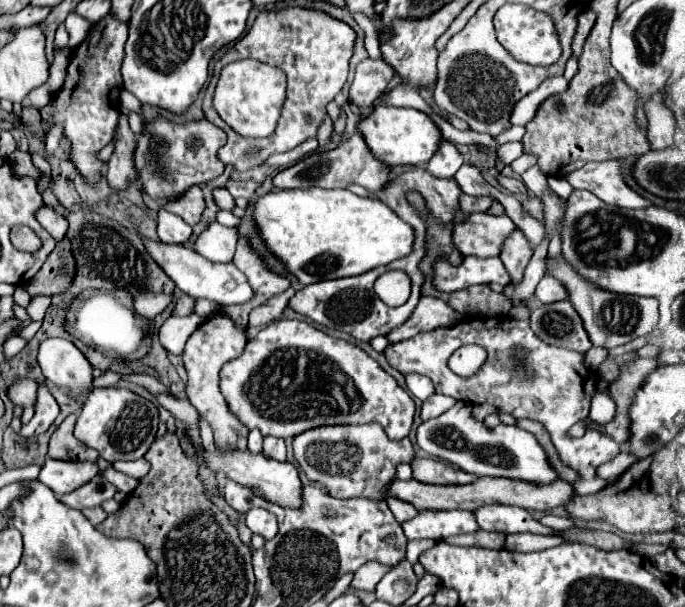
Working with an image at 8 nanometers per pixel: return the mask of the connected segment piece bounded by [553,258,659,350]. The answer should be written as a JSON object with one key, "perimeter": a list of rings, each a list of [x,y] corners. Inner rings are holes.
{"perimeter":[[[563,258],[555,260],[553,276],[559,276],[559,280],[567,284],[569,302],[581,314],[583,326],[593,346],[601,346],[609,350],[615,346],[629,344],[631,340],[649,334],[659,320],[657,300],[639,298],[639,296],[613,296],[613,292],[601,292],[599,288],[593,288],[593,284],[589,284],[587,280],[581,280],[581,276],[577,276],[577,272],[573,272],[573,268],[569,268],[569,264]]]}

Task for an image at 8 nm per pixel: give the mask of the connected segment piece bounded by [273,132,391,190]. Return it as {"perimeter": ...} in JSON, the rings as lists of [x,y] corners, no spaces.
{"perimeter":[[[353,134],[349,140],[341,142],[337,148],[327,150],[327,152],[313,152],[309,156],[305,156],[303,160],[299,160],[297,164],[281,170],[275,178],[273,178],[273,186],[277,190],[291,190],[291,188],[347,188],[349,184],[359,184],[367,190],[381,190],[387,180],[391,178],[389,170],[385,168],[385,164],[381,164],[379,160],[373,158],[373,154],[369,152],[369,148],[365,148],[361,134]]]}

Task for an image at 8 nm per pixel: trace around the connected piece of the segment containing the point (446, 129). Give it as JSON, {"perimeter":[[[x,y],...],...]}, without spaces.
{"perimeter":[[[429,115],[431,119],[436,123],[439,127],[441,133],[444,135],[443,137],[447,138],[454,144],[475,144],[481,143],[487,146],[493,147],[496,151],[500,147],[495,139],[487,134],[487,133],[478,133],[475,131],[460,131],[456,129],[449,122],[441,119],[437,115]]]}

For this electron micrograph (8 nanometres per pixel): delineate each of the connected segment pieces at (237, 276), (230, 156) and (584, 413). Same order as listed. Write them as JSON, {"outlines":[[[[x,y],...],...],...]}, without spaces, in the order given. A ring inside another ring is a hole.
{"outlines":[[[[141,238],[143,242],[145,242],[145,248],[149,250],[149,254],[153,256],[153,260],[157,260],[157,264],[169,274],[169,278],[175,282],[175,286],[181,290],[181,292],[185,292],[185,294],[189,294],[191,298],[207,298],[207,300],[213,300],[213,302],[217,302],[219,306],[227,306],[227,304],[243,304],[243,302],[249,302],[249,300],[253,300],[253,288],[249,286],[249,280],[247,280],[245,274],[235,266],[235,264],[217,264],[217,262],[211,262],[211,260],[207,260],[207,258],[203,258],[203,256],[199,256],[197,252],[193,252],[191,248],[185,248],[185,246],[175,246],[175,244],[161,244],[161,242],[153,242],[153,240],[145,240],[145,238]]],[[[285,8],[281,12],[261,12],[251,26],[251,30],[233,44],[233,48],[215,64],[215,68],[223,68],[225,62],[253,58],[269,66],[277,66],[287,76],[287,106],[281,112],[277,122],[277,130],[269,138],[245,138],[239,134],[227,134],[227,144],[219,150],[219,160],[225,164],[233,164],[237,172],[249,170],[247,166],[261,166],[265,158],[275,152],[287,152],[305,142],[307,138],[317,134],[317,128],[325,116],[325,106],[341,92],[347,74],[349,60],[353,54],[355,32],[317,10],[303,8]],[[251,150],[255,150],[253,160]]],[[[509,316],[461,320],[449,328],[437,328],[433,332],[423,332],[409,340],[389,344],[383,354],[389,366],[401,374],[429,376],[439,394],[453,396],[455,400],[463,400],[467,404],[491,402],[495,408],[511,414],[513,418],[531,418],[543,422],[551,434],[561,462],[579,474],[577,482],[573,484],[577,494],[593,494],[605,488],[605,478],[597,476],[597,468],[613,460],[621,452],[621,446],[611,436],[589,426],[585,436],[575,440],[567,438],[567,430],[573,424],[587,420],[591,396],[597,390],[597,376],[583,364],[583,354],[561,350],[537,340],[525,320],[513,320]],[[463,344],[479,344],[489,354],[483,368],[469,378],[457,376],[447,366],[449,356]]]]}

